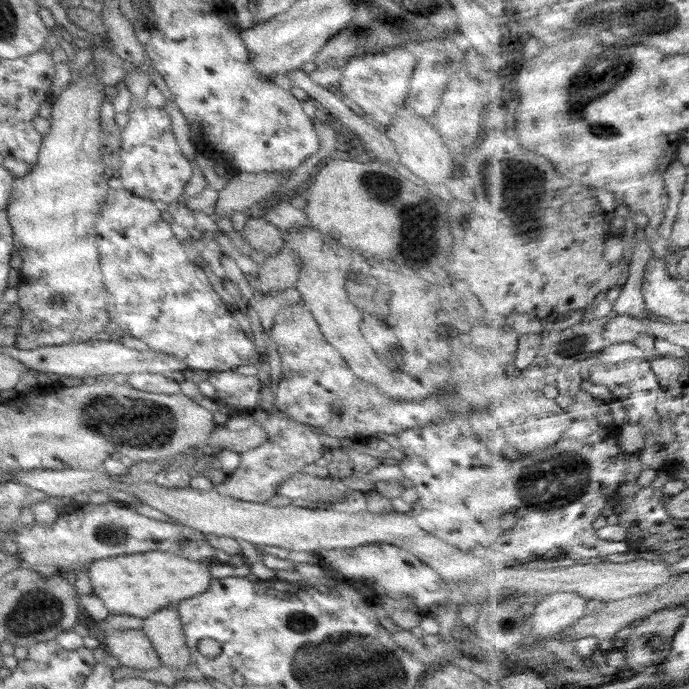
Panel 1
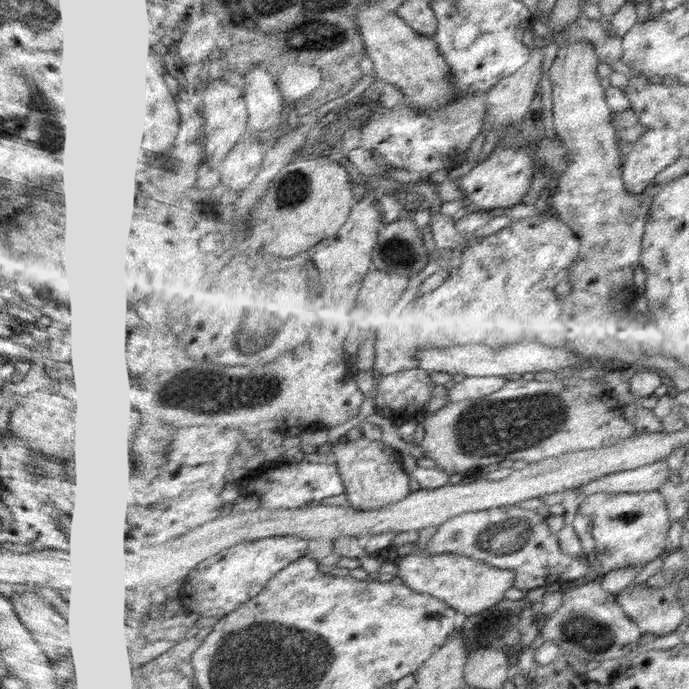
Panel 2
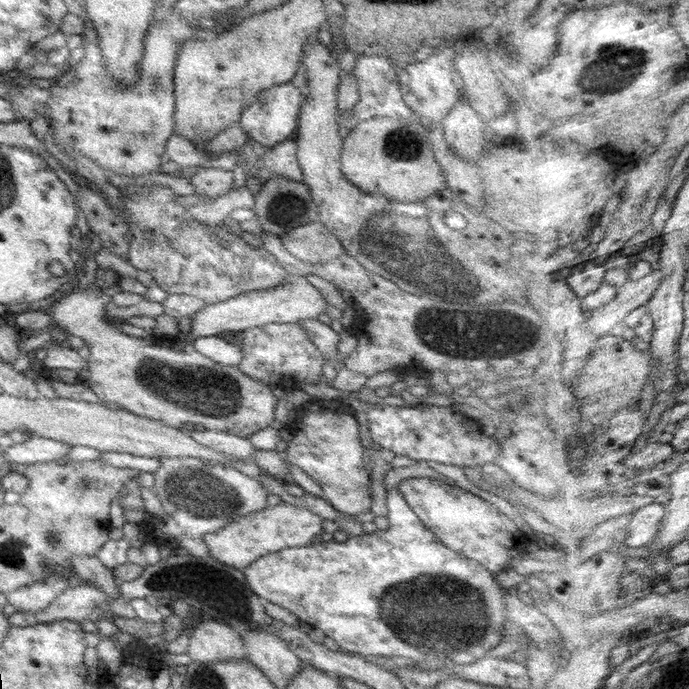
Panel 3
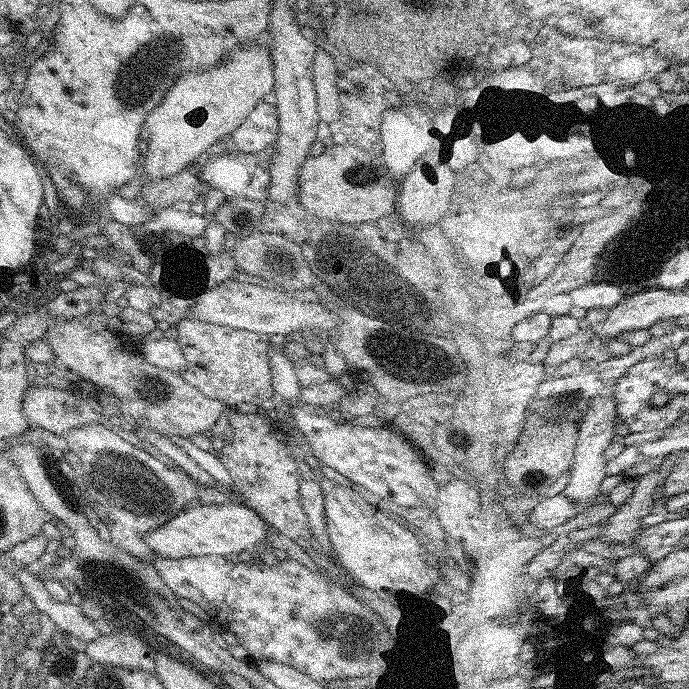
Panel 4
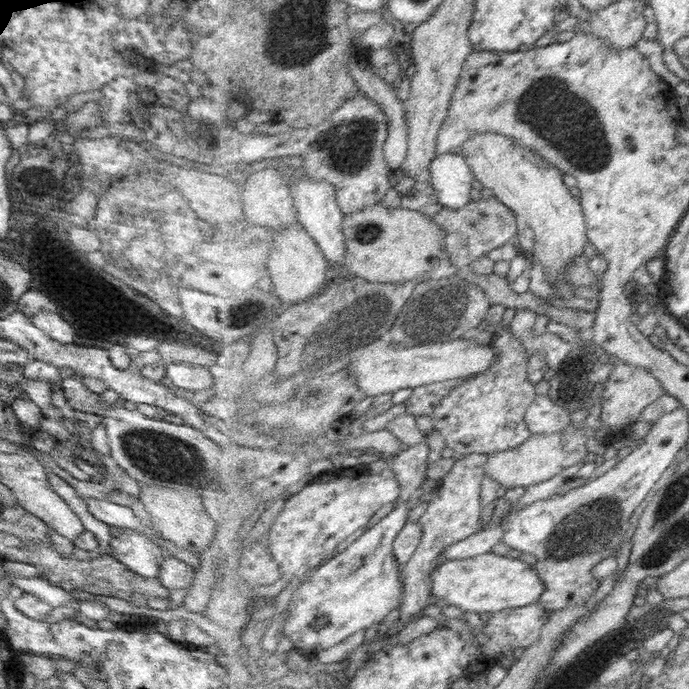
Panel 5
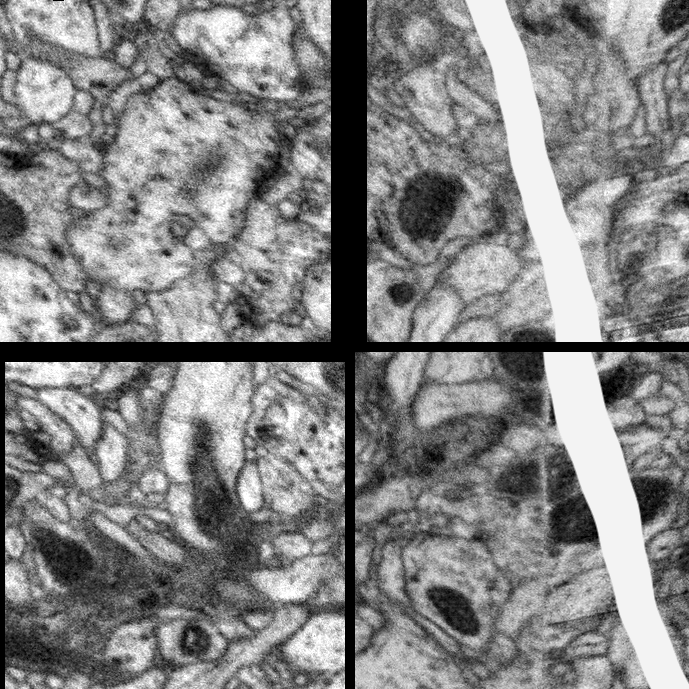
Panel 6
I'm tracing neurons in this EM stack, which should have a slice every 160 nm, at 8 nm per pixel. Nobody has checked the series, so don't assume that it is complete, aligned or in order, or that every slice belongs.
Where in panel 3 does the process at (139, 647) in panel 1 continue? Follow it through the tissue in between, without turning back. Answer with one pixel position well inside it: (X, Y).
(212, 642)

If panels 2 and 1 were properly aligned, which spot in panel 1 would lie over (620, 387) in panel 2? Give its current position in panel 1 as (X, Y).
(21, 378)

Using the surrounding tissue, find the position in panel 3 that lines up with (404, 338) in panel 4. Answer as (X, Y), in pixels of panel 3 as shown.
(458, 309)

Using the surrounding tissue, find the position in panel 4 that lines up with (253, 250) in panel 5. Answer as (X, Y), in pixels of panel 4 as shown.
(466, 202)

